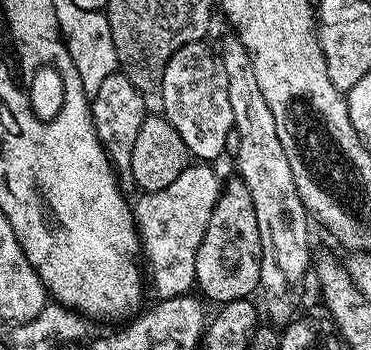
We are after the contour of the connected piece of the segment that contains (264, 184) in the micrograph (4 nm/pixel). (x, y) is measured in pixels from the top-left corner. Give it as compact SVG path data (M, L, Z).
M230 37L217 46L217 53L223 61L225 76L229 80L229 105L233 107L234 127L241 135L237 174L247 186L256 206L261 242L258 289L263 292L263 298L267 301L265 314L272 318L268 319L276 327L282 328L296 317L299 293L303 290L307 274L309 278L309 269L313 264L311 238L307 235L309 215L297 192L297 184L293 184L293 171L289 168L285 148L281 148L273 112L269 112L269 104L265 104L265 96L261 96L261 88L253 72L253 60L249 60L249 52L238 37Z

